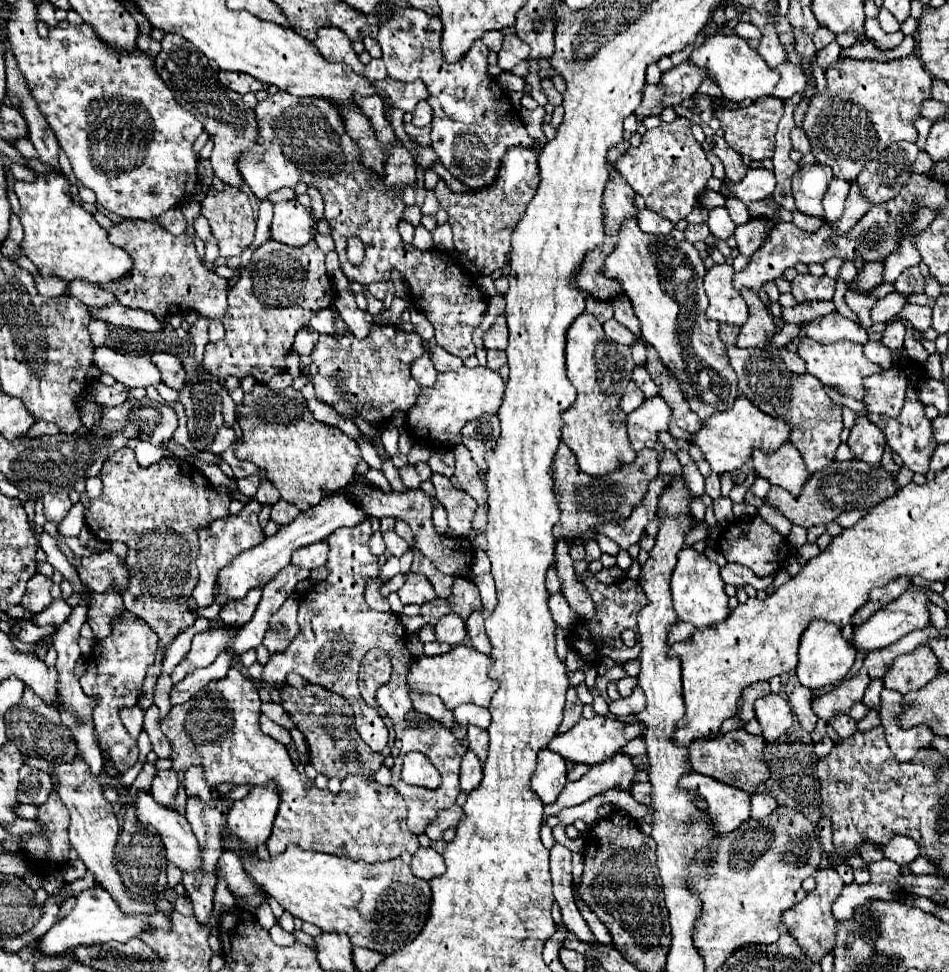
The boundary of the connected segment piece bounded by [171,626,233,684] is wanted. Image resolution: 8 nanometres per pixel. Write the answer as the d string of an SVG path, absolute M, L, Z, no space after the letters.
M227 626L209 628L207 632L195 634L187 656L175 666L175 670L173 670L173 674L171 674L173 684L181 682L187 674L191 674L191 672L197 670L197 668L209 666L209 664L217 658L217 654L223 652L223 650L229 646L231 636L233 636L233 630L227 628Z

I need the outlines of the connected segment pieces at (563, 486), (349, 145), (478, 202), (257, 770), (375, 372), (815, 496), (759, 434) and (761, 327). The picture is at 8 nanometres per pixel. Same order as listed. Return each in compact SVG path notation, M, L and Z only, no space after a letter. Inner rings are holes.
M559 444L559 450L555 454L555 492L561 506L561 520L555 524L557 540L577 538L605 520L607 522L615 520L615 502L629 504L631 508L635 508L645 498L647 486L657 474L659 474L659 456L653 448L637 452L633 464L623 464L615 472L609 472L605 478L593 478L579 470L577 460L573 458L569 446Z
M277 92L273 96L267 96L265 100L257 102L255 106L255 116L257 116L257 128L259 128L259 140L253 148L249 148L249 152L243 152L243 156L239 156L235 160L241 178L247 182L247 186L251 188L251 192L259 198L265 200L267 194L281 190L281 188L295 188L299 182L313 186L321 192L323 202L325 202L325 220L331 226L331 236L335 240L335 250L339 254L339 262L341 262L341 270L343 274L351 280L351 282L359 282L359 284L371 284L371 282L390 280L391 270L399 270L411 290L411 300L413 304L429 318L429 322L435 328L435 340L439 346L443 346L447 352L459 356L459 358L467 358L471 354L475 354L475 344L471 342L471 334L473 330L481 324L483 314L487 312L487 302L483 300L481 290L475 284L467 284L467 276L455 274L459 268L459 264L455 264L453 260L447 262L447 256L443 256L439 250L419 250L413 244L405 244L399 236L398 225L403 219L403 212L406 204L402 201L402 194L405 187L400 186L401 182L415 182L415 166L413 166L413 158L411 154L401 146L401 142L397 142L397 136L391 128L391 124L385 120L385 104L381 102L379 96L359 96L355 98L359 108L369 116L377 138L395 138L395 144L391 146L391 154L389 154L389 162L385 164L385 176L377 178L371 170L367 170L361 162L359 162L359 146L347 136L343 122L341 122L341 114L337 112L337 108L323 98L299 98L287 92ZM349 238L359 238L365 244L365 256L363 262L359 266L351 264L345 258L345 250L347 250L347 240Z
M511 148L501 164L497 182L489 188L475 190L471 194L453 194L441 180L435 188L441 208L449 212L449 224L453 228L455 248L459 254L467 256L481 274L491 274L495 268L503 268L507 254L511 252L511 232L521 220L527 204L539 186L539 168L535 158L535 148Z
M229 668L225 678L209 682L209 686L201 688L185 704L173 706L161 720L161 730L173 746L169 756L173 760L173 770L185 772L189 766L203 766L209 786L223 782L241 786L247 782L263 784L271 778L277 780L281 786L281 806L269 842L265 842L271 856L281 854L291 844L370 864L393 860L405 850L415 854L419 850L419 840L405 824L407 806L395 788L381 786L369 778L349 776L343 780L337 794L319 790L307 774L297 772L287 748L261 732L261 700L257 688L255 680ZM337 826L347 828L337 830Z
M375 324L371 328L371 334L365 340L357 340L351 332L347 332L343 338L333 338L329 334L321 334L311 352L313 364L317 366L317 374L313 376L315 396L323 404L335 408L339 414L357 416L371 424L381 424L381 422L389 420L395 410L407 412L413 406L413 402L417 400L419 386L413 380L409 366L415 358L419 358L423 354L425 354L425 348L423 348L421 336L415 332L403 332L397 326L377 326Z
M849 460L849 462L833 462L829 468L819 470L817 474L809 476L809 482L805 482L801 494L793 496L787 490L779 486L771 486L769 494L765 496L765 502L779 510L785 518L791 520L791 524L811 528L819 524L829 524L835 520L835 512L843 510L857 510L857 508L869 508L875 506L881 498L893 496L897 492L897 482L891 480L891 476L879 466L869 468L863 462Z
M735 398L731 410L715 412L711 418L707 418L701 424L701 430L693 434L689 442L699 446L699 450L703 452L703 458L709 462L713 472L723 474L723 472L733 472L741 468L751 458L753 448L775 452L781 446L781 442L787 442L787 440L789 440L789 426L783 420L763 414L747 398Z
M743 288L741 296L749 306L749 320L741 326L737 336L739 348L765 348L765 340L775 334L775 322L769 314L769 308L761 302L759 294L751 288Z

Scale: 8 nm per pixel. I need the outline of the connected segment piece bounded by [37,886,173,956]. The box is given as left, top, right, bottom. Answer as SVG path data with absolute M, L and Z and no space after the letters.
M93 886L87 888L83 892L79 892L75 896L75 906L73 910L59 918L37 942L37 952L41 956L63 956L69 950L77 948L77 946L93 946L93 944L105 944L109 940L115 942L127 942L133 936L139 936L143 930L147 928L163 928L169 930L169 910L173 910L173 906L167 900L159 900L157 902L157 914L151 916L139 916L139 914L125 914L119 910L119 906L113 902L113 898L109 896L107 890L103 890L101 886Z

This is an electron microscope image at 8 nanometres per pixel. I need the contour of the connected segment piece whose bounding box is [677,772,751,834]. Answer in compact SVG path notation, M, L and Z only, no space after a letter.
M697 772L683 774L677 784L681 790L693 790L701 794L709 804L709 828L717 834L729 834L737 826L741 826L749 818L749 794L717 782L709 776L701 776Z

